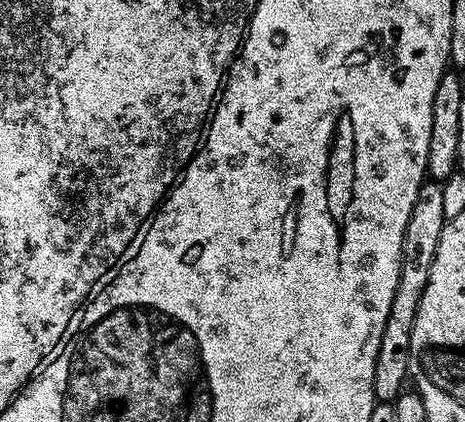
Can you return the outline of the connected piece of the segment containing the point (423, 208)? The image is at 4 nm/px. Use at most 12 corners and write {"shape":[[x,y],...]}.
{"shape":[[441,183],[418,188],[374,368],[377,402],[409,381],[410,332],[446,221]]}

